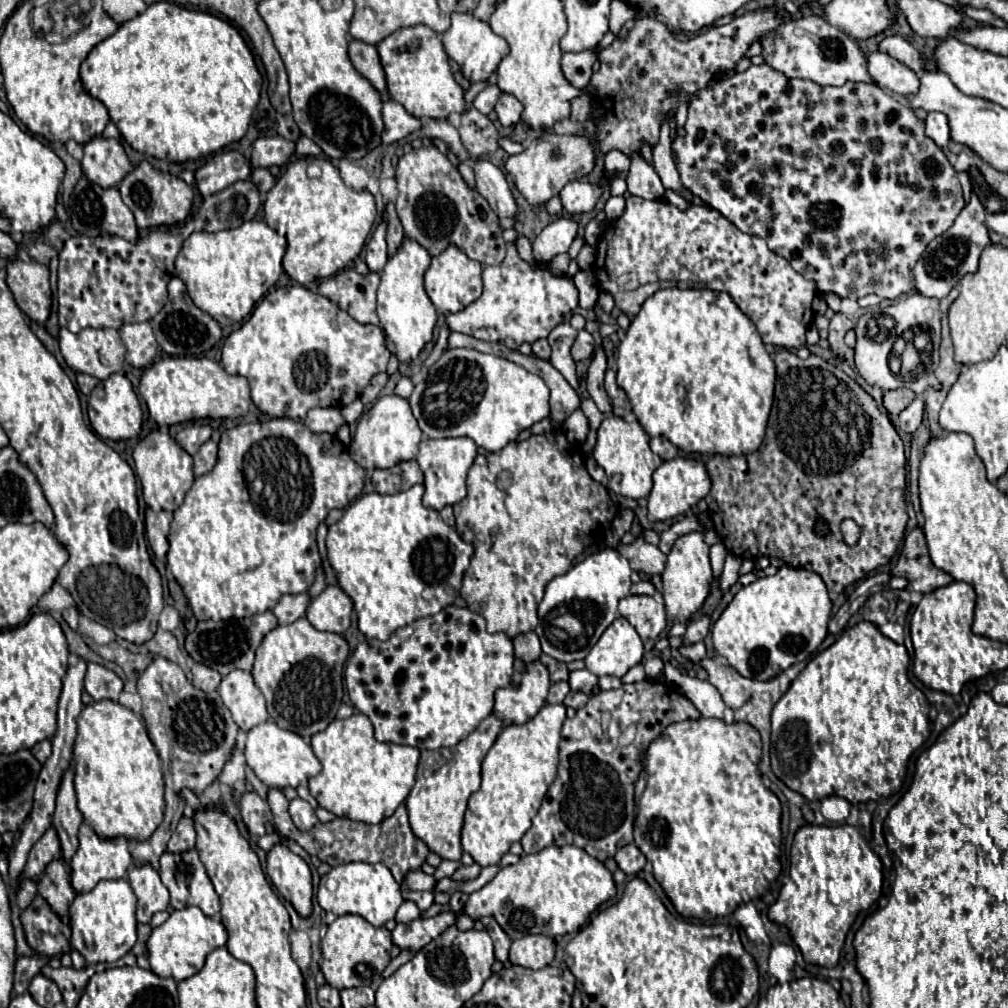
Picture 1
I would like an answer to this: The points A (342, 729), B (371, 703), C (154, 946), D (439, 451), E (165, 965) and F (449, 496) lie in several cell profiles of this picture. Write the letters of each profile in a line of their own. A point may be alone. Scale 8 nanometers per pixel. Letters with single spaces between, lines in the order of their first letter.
A
B
C E
D F

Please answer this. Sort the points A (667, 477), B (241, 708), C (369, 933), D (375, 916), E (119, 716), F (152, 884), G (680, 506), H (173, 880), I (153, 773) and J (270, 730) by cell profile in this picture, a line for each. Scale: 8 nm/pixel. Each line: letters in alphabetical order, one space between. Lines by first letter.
A G
B
C
D
E I
F
H
J

